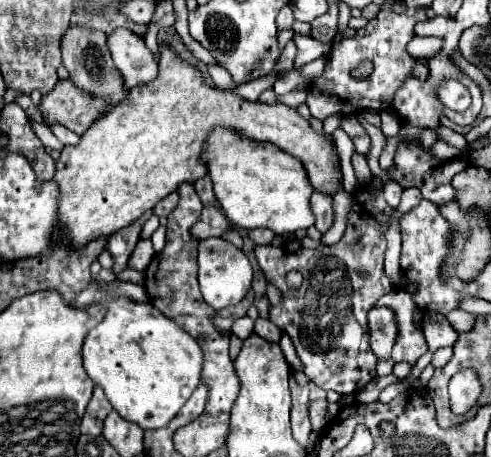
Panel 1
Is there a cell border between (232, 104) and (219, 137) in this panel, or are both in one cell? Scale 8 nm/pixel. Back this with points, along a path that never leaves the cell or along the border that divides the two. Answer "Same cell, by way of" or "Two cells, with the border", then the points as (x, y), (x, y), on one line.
Two cells, with the border (208, 175), (206, 165), (201, 159), (201, 153), (208, 134), (216, 126), (233, 128), (252, 140), (269, 142), (275, 145)

